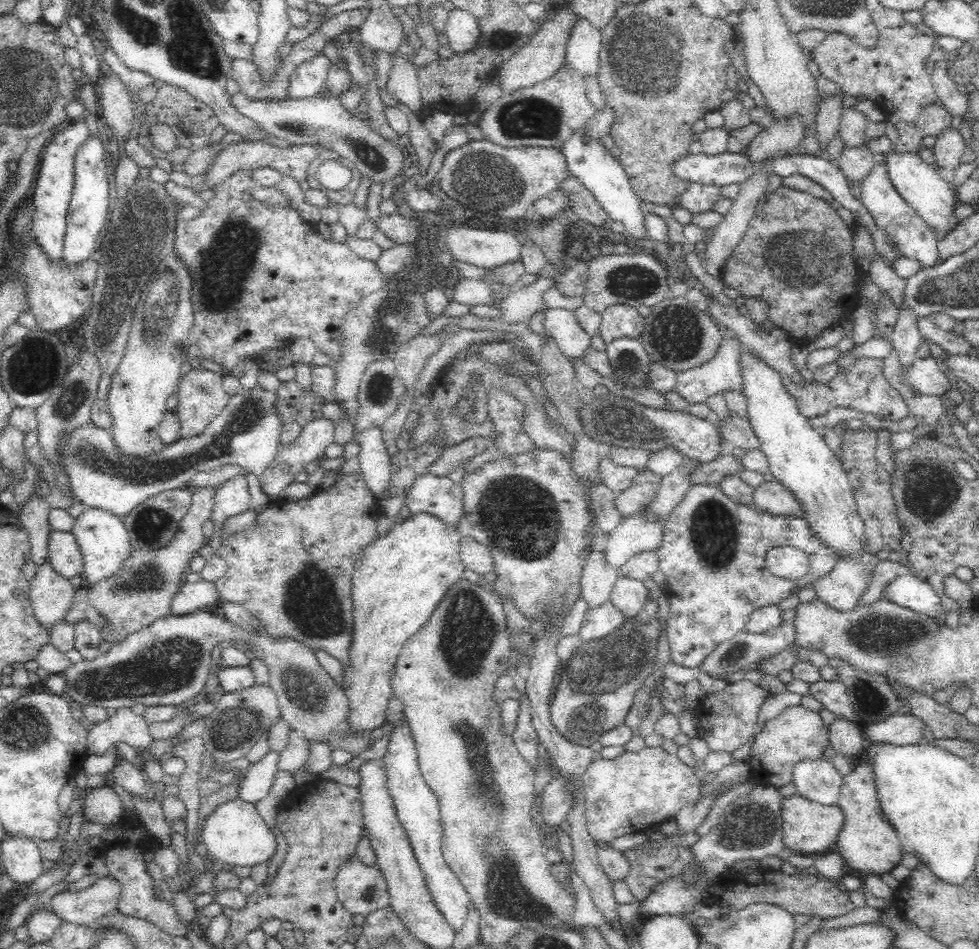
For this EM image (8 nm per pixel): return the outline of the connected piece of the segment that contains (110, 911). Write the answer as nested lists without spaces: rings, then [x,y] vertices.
[[[100,876],[86,888],[62,891],[51,898],[50,908],[63,922],[100,928],[100,920],[108,915],[118,915],[117,904],[122,883],[113,876]]]

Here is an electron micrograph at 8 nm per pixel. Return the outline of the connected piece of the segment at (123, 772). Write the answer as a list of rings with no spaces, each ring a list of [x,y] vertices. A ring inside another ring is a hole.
[[[117,755],[117,759],[116,766],[110,772],[110,783],[122,786],[134,796],[152,799],[154,786],[148,782],[144,772],[122,755]]]

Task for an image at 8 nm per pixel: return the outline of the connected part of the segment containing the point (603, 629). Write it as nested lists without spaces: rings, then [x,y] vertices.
[[[609,601],[598,608],[587,610],[578,634],[580,639],[586,642],[604,638],[604,636],[616,632],[625,621],[627,619],[623,613]]]

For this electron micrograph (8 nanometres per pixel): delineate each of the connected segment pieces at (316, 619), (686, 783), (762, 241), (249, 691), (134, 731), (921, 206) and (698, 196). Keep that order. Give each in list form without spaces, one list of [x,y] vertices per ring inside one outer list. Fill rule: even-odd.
[[[360,472],[354,475],[346,475],[340,473],[338,480],[329,487],[321,486],[314,493],[308,497],[297,500],[271,500],[268,507],[261,510],[256,517],[256,520],[244,531],[235,532],[222,539],[223,544],[217,551],[217,554],[228,564],[228,571],[226,575],[215,586],[217,587],[220,600],[230,603],[238,603],[252,616],[260,621],[259,630],[266,632],[269,637],[288,637],[297,640],[313,651],[325,650],[330,656],[337,658],[339,662],[347,667],[350,660],[351,640],[354,632],[354,614],[352,601],[352,578],[353,569],[355,568],[356,560],[364,549],[371,544],[372,541],[378,538],[376,531],[376,520],[382,513],[379,499],[372,495],[372,491],[366,487],[366,481],[362,479]]]
[[[644,747],[639,751],[624,751],[612,758],[597,758],[588,765],[581,778],[585,792],[585,811],[587,814],[587,832],[594,842],[609,843],[623,835],[650,831],[662,822],[672,818],[687,804],[699,799],[700,781],[694,769],[678,759],[676,754],[669,754],[661,747]]]
[[[784,184],[774,192],[766,190],[743,236],[742,253],[727,263],[722,282],[742,296],[762,299],[769,306],[768,320],[784,329],[791,338],[812,340],[822,330],[840,324],[857,305],[858,283],[863,273],[855,261],[852,233],[853,226],[848,226],[825,199]]]
[[[255,684],[249,688],[225,692],[216,705],[216,709],[204,718],[207,729],[201,737],[205,751],[212,759],[211,770],[224,771],[223,769],[231,762],[244,758],[266,732],[266,728],[274,724],[280,715],[276,692],[268,684]]]
[[[120,707],[113,716],[88,731],[87,751],[89,754],[104,754],[118,742],[142,750],[152,741],[149,726],[142,716],[136,715],[131,707]]]
[[[894,150],[880,156],[879,159],[884,161],[892,186],[930,227],[938,228],[938,232],[946,234],[948,230],[954,229],[959,224],[954,215],[954,208],[958,204],[955,191],[950,187],[949,182],[940,177],[939,171],[936,171],[932,165],[924,162],[914,153],[898,153]]]
[[[688,180],[684,192],[678,196],[672,209],[682,208],[691,214],[712,211],[714,205],[719,201],[722,186],[717,184],[700,184]]]

